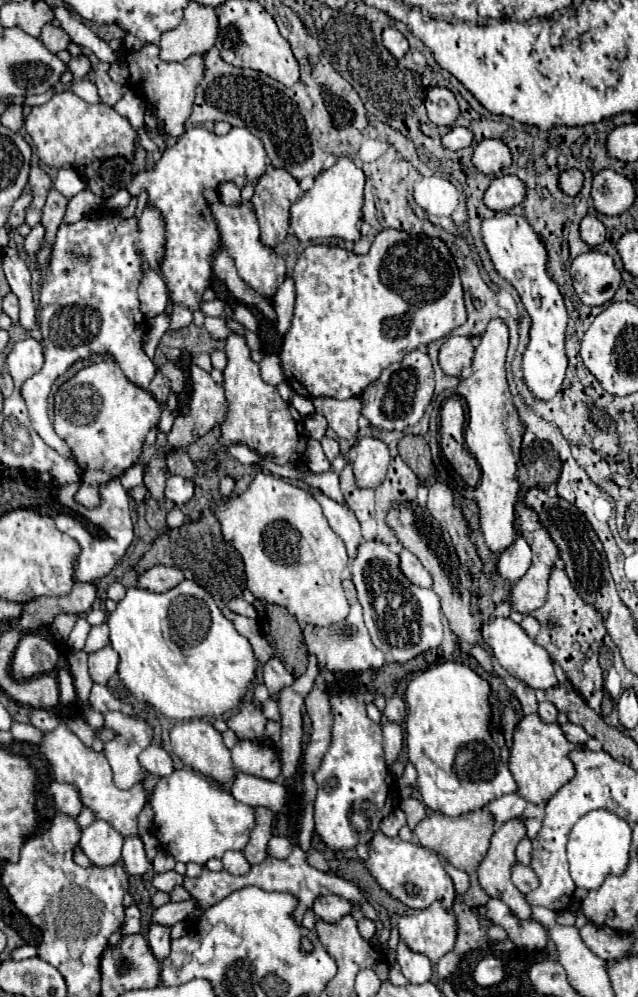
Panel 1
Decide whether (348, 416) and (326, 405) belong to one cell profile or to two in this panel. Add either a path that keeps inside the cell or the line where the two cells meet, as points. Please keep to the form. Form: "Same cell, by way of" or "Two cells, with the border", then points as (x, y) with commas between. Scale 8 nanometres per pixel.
Same cell, by way of (340, 406)

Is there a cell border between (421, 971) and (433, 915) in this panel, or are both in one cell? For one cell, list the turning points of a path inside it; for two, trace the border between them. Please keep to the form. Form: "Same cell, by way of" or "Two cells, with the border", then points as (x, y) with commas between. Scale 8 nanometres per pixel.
Two cells, with the border (400, 939), (404, 941), (404, 944), (412, 952), (418, 952), (418, 954), (427, 956), (432, 960), (434, 966)

